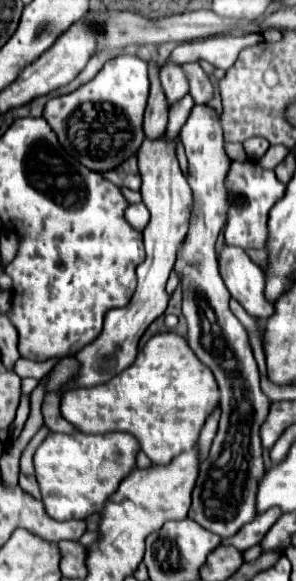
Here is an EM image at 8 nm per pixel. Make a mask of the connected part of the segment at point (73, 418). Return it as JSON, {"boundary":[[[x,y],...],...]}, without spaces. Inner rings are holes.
{"boundary":[[[162,332],[152,336],[146,346],[138,352],[134,364],[114,376],[108,384],[92,388],[76,388],[62,396],[62,416],[72,422],[84,434],[104,434],[104,432],[128,432],[132,434],[144,454],[154,464],[168,464],[174,456],[190,450],[200,436],[200,430],[206,418],[218,408],[220,392],[210,368],[206,368],[192,348],[186,344],[186,338],[176,332]]]}

